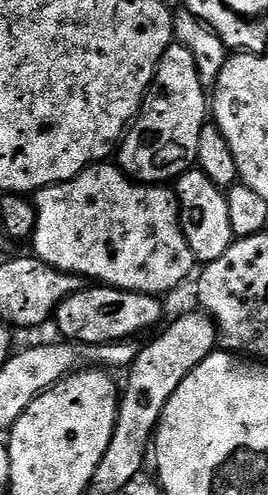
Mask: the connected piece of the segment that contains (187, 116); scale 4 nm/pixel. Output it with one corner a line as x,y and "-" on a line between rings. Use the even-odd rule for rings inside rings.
172,42
165,50
165,54
159,60
159,69
155,72
155,79
152,80
150,89
143,101
142,109
138,116
135,117
133,123
128,127
123,134
123,139
119,141
117,149
117,163
124,172
133,180
138,180
140,184
162,184
166,185
168,182
174,182
179,179
182,172
188,172
191,168
196,167
197,164
197,142
201,142
201,130
204,124
209,120
209,92
203,87
201,78
197,74
197,62
193,59
193,54
185,46
181,46
178,42

